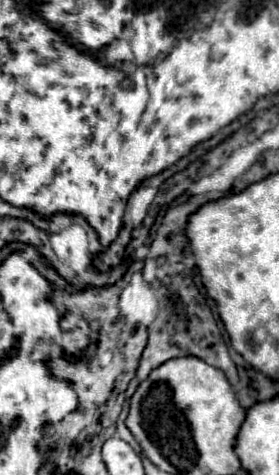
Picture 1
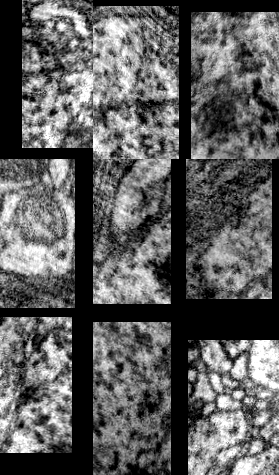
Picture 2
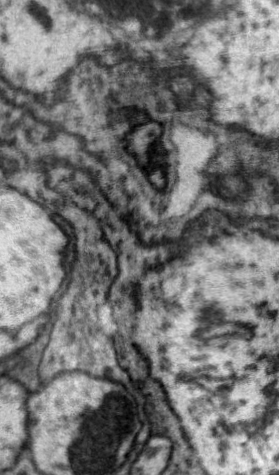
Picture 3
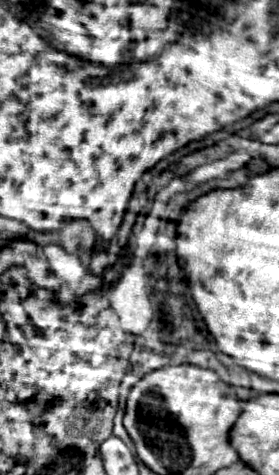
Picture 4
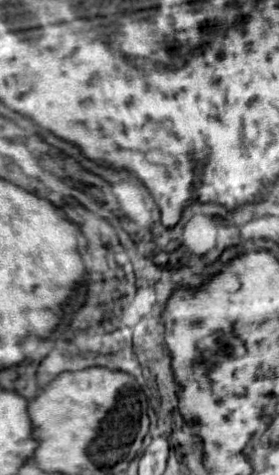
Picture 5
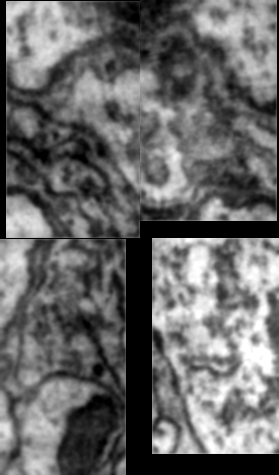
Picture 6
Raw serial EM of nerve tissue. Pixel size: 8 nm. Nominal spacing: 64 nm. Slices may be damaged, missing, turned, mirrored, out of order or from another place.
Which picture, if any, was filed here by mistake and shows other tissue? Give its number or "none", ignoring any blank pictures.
2

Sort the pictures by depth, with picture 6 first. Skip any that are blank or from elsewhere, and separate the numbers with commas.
6, 3, 5, 1, 4

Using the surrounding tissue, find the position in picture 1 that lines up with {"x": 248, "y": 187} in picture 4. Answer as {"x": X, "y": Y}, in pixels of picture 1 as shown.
{"x": 249, "y": 192}

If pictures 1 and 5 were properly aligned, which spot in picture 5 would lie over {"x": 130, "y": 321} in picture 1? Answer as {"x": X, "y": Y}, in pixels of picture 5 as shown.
{"x": 149, "y": 318}

